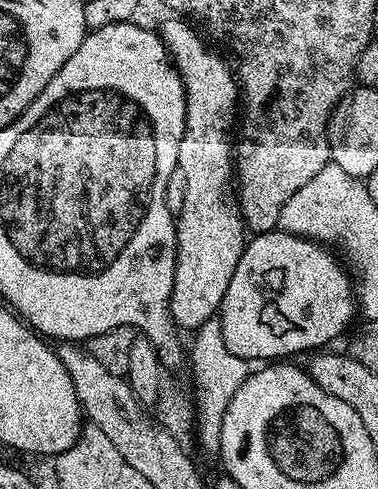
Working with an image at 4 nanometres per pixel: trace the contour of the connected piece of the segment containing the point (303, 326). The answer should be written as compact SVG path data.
M275 229L255 234L247 242L236 273L232 273L232 281L228 281L228 293L222 298L220 322L224 345L228 345L236 357L247 361L282 361L301 351L325 348L322 346L332 342L353 321L354 311L356 315L356 291L339 256L329 246Z

